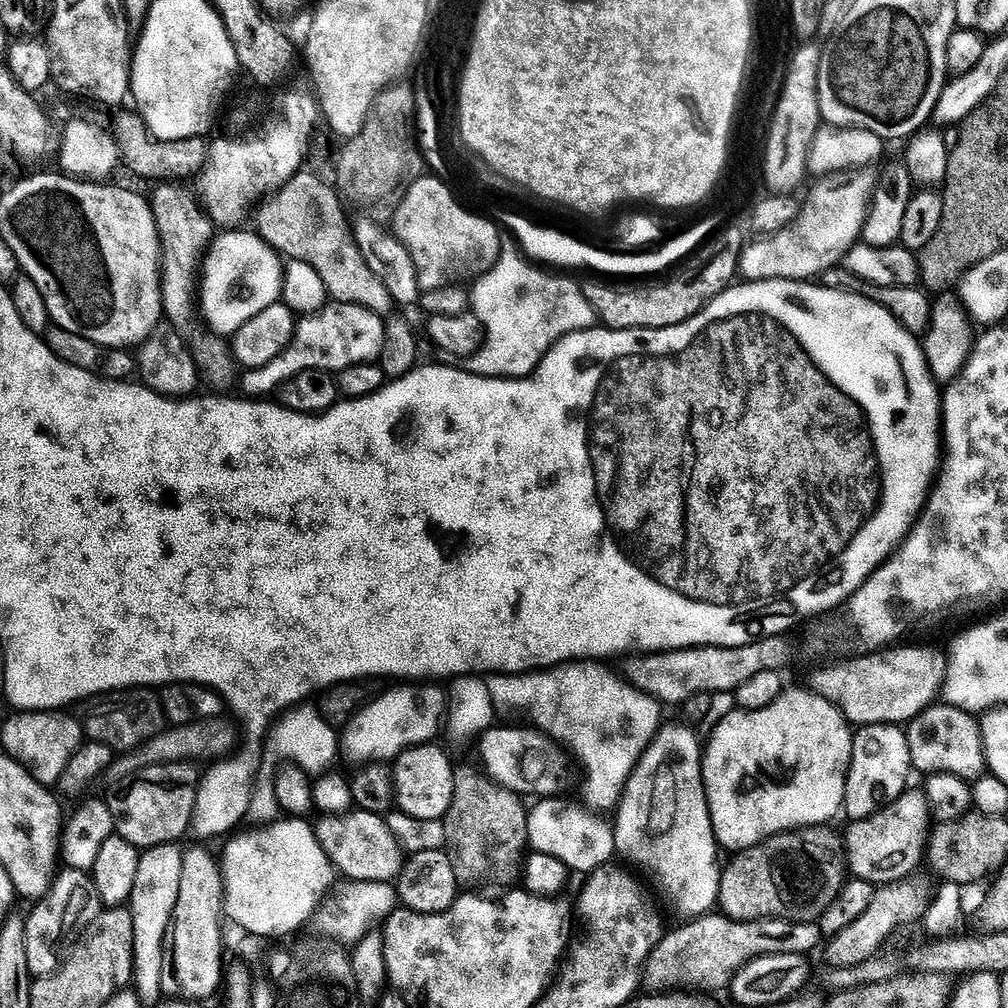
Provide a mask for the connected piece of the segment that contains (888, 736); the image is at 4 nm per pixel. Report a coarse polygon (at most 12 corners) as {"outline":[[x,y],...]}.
{"outline":[[903,727],[852,738],[843,815],[867,820],[909,787]]}

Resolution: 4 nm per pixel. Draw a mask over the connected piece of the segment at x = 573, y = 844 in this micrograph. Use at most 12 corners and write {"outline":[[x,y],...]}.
{"outline":[[544,798],[527,836],[558,836],[571,871],[591,874],[615,857],[615,829],[589,809]]}

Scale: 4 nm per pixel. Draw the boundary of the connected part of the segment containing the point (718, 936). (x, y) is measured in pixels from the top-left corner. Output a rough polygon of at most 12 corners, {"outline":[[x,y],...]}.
{"outline":[[711,912],[653,953],[688,990],[727,989],[759,956],[807,954],[810,934]]}

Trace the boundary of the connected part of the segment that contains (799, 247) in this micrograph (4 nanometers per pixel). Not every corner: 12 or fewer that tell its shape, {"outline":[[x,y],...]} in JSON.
{"outline":[[821,175],[792,224],[749,243],[739,275],[820,278],[856,247],[877,181]]}

